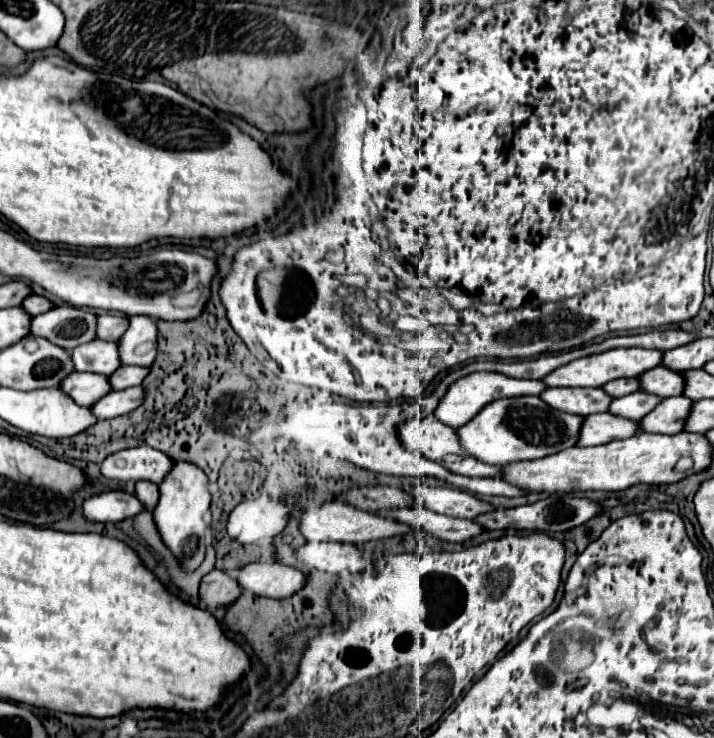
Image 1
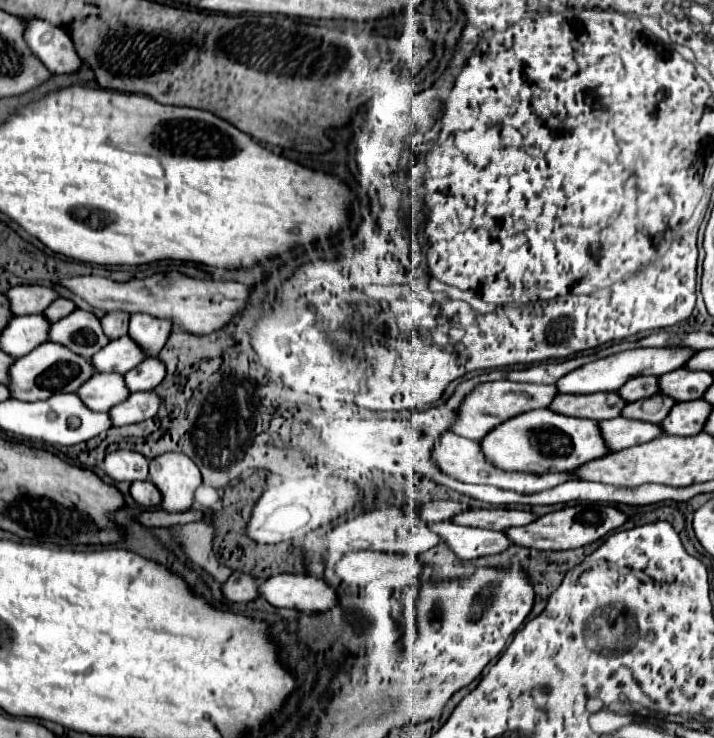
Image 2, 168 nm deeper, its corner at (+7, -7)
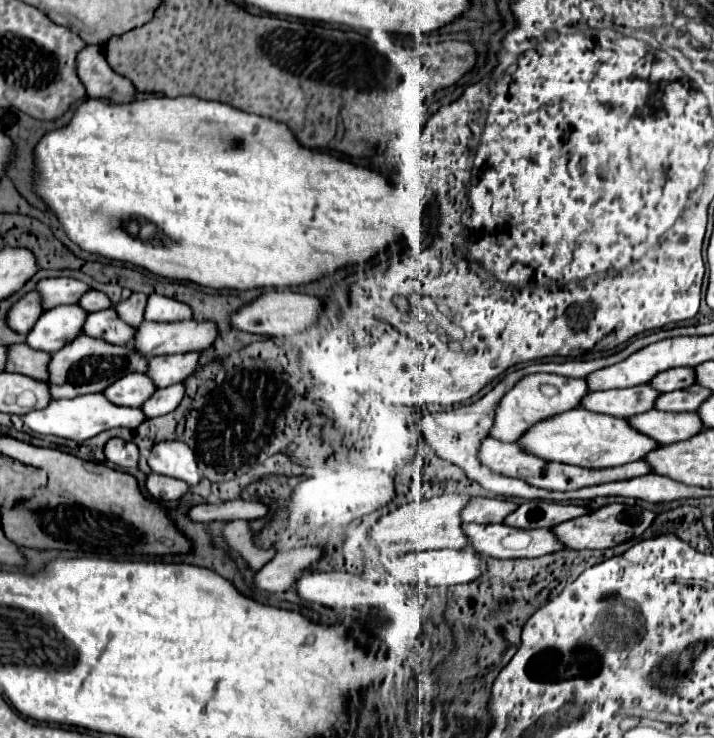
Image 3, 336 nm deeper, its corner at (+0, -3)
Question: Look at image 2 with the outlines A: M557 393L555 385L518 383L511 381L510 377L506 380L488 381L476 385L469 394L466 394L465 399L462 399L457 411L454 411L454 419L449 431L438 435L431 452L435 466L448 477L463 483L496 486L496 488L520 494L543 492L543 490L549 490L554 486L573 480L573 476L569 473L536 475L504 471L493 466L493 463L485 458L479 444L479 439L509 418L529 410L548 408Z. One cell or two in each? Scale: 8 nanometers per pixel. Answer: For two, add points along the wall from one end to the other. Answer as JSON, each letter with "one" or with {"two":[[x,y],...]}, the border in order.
{"A":{"two":[[449,431],[451,430],[458,435],[478,441]]}}

